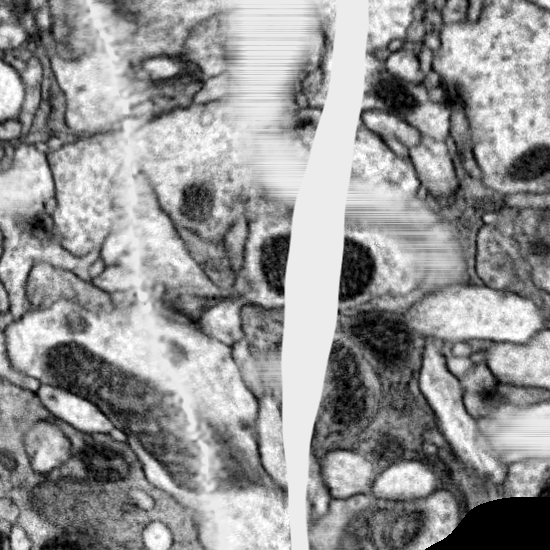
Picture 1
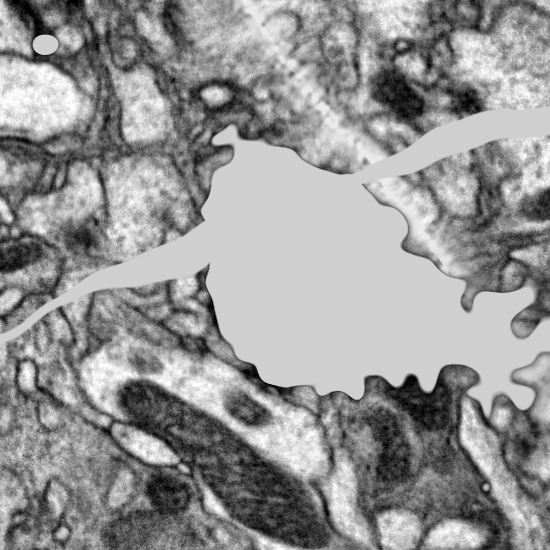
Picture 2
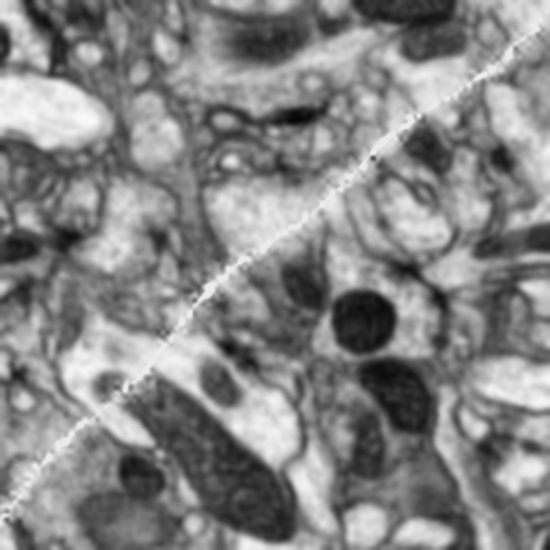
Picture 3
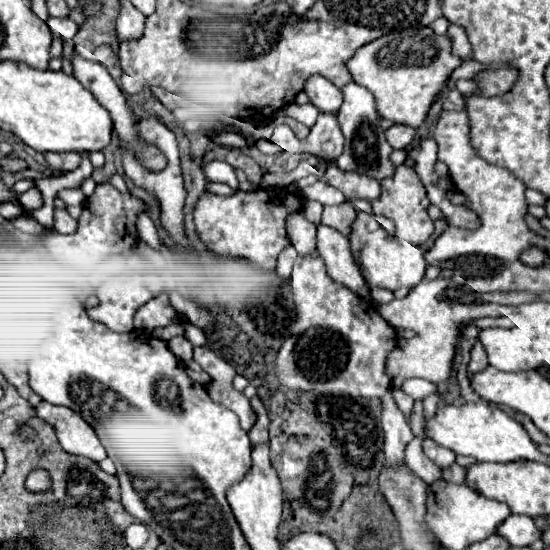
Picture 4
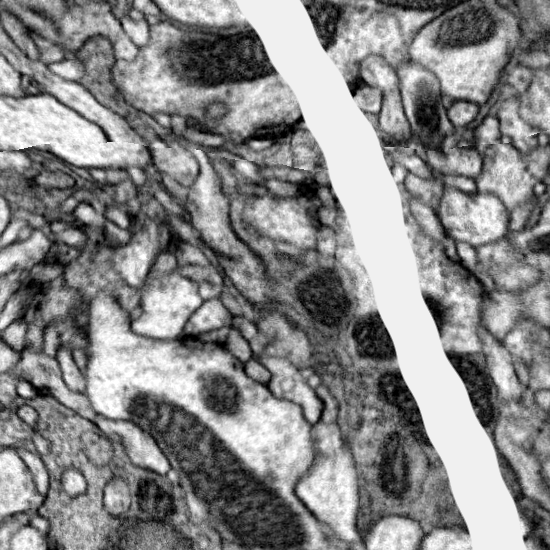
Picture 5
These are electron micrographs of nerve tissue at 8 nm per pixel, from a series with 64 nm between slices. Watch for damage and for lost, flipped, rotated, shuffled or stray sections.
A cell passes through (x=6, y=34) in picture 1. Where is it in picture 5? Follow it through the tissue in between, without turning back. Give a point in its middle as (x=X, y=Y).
(x=71, y=70)

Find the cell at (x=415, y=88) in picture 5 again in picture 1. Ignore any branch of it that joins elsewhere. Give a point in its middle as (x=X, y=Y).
(x=376, y=90)

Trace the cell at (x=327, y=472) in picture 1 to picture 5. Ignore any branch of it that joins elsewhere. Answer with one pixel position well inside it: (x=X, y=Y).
(x=394, y=542)

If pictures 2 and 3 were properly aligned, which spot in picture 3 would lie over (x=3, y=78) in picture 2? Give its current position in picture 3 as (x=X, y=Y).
(x=16, y=87)

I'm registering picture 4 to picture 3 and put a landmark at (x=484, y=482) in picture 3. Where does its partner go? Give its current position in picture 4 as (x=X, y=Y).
(x=426, y=526)

